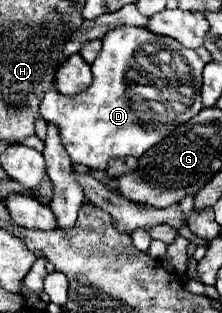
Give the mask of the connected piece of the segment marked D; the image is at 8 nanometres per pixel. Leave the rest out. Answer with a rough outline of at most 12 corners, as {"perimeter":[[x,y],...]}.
{"perimeter":[[122,25],[40,115],[74,163],[140,157],[198,115],[204,61]]}

